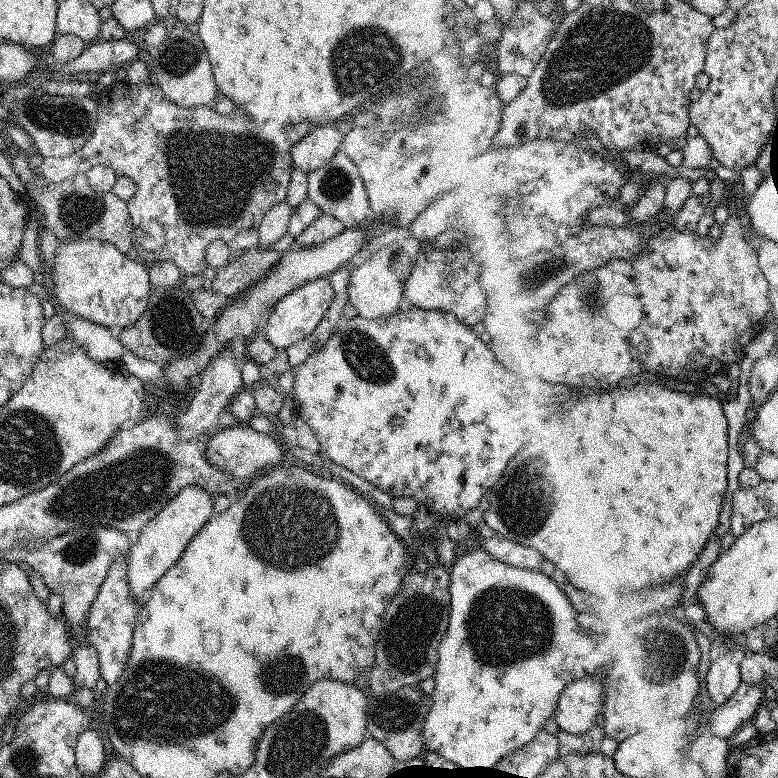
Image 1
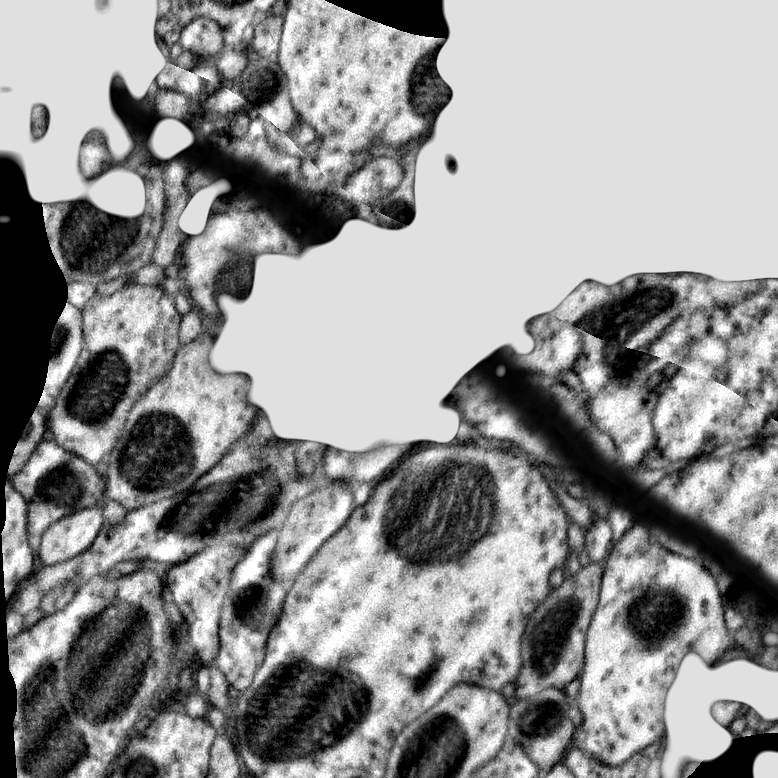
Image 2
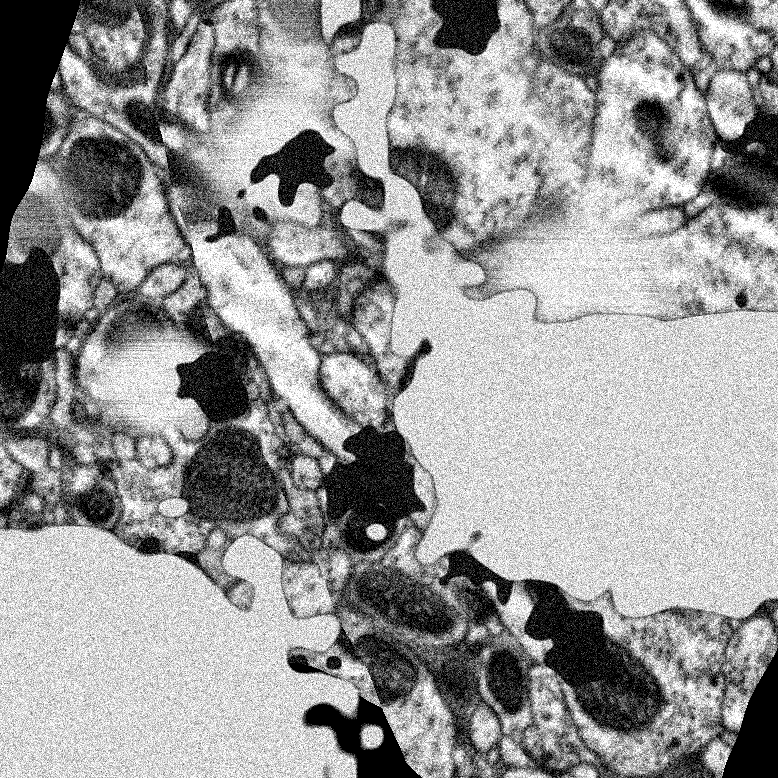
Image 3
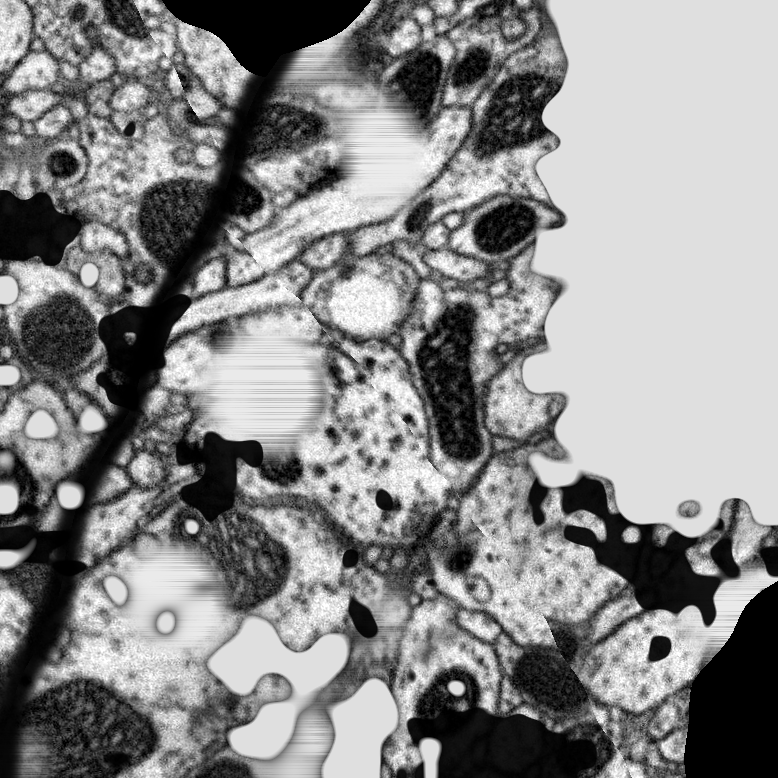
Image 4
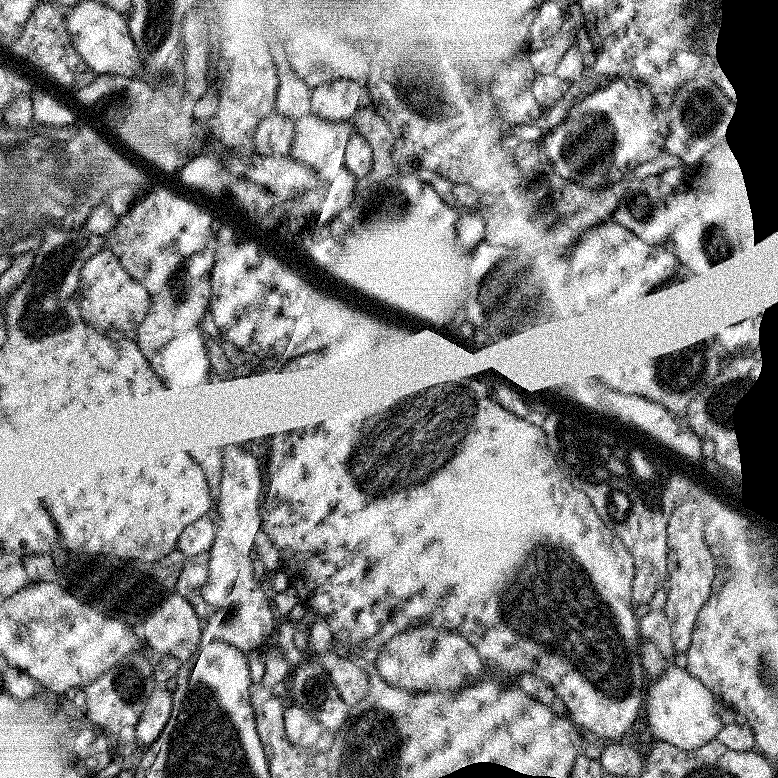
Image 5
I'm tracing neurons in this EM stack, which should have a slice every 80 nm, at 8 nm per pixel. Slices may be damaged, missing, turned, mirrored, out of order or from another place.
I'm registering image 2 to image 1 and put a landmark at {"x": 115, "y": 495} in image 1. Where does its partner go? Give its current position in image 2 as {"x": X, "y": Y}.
{"x": 246, "y": 507}

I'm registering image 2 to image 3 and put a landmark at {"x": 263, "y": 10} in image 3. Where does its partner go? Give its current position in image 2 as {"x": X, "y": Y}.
{"x": 258, "y": 680}

